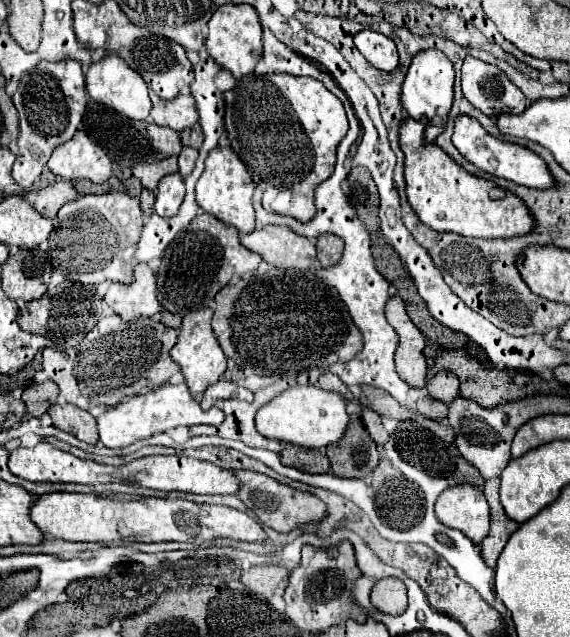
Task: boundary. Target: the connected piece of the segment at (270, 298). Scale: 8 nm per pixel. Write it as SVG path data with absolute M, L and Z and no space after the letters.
M271 270L269 274L241 276L235 284L227 284L215 296L213 330L227 358L233 358L243 370L259 376L297 376L309 368L327 368L335 362L351 360L361 348L361 332L353 324L347 306L337 290L315 274L303 270Z

